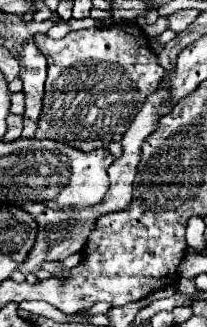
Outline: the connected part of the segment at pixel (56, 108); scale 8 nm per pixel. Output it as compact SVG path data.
M135 25L71 31L59 41L35 35L35 43L49 63L43 111L35 137L53 139L83 151L107 147L103 143L111 143L115 135L123 135L141 103L157 91L165 75L165 69L157 63L157 55L151 51L149 39Z

